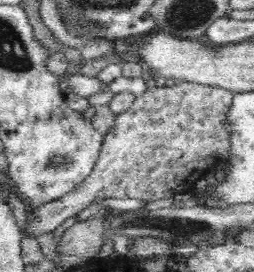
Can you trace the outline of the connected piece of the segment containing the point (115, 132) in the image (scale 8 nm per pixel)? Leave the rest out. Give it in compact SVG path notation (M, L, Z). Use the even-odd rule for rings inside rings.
M190 82L168 83L162 87L148 88L138 95L134 104L117 115L115 126L104 136L100 156L93 172L81 185L62 198L31 208L25 218L25 227L20 230L21 236L40 238L56 230L68 218L76 216L87 205L106 198L140 198L156 200L166 197L186 198L193 192L194 183L203 178L214 164L221 164L222 158L228 157L230 130L227 126L226 111L230 108L233 93L218 88Z

